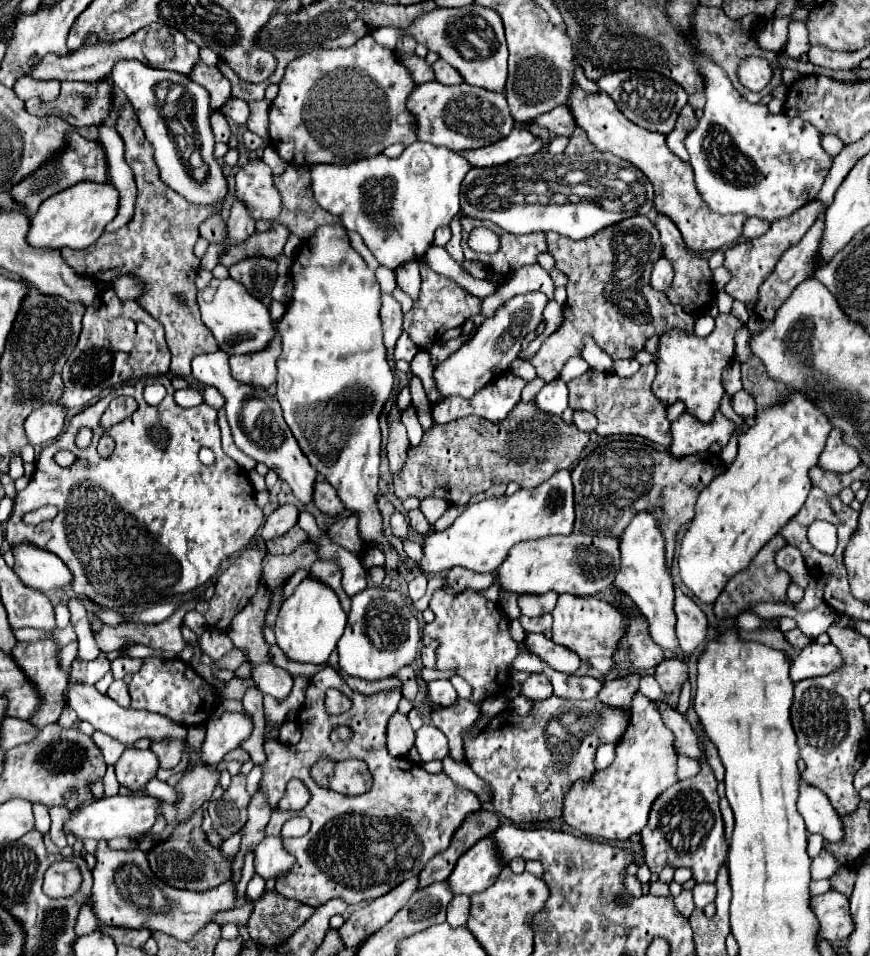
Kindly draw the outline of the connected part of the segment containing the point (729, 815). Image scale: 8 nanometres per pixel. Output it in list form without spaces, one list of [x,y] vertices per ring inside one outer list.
[[[725,796],[721,798],[721,814],[723,814],[723,822],[725,822],[725,836],[731,838],[731,832],[733,832],[733,812],[731,812],[731,806],[729,806]]]

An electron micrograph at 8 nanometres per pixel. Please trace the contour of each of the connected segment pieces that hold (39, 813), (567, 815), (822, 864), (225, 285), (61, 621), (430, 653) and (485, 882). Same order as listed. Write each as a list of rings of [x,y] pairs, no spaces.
[[[35,804],[33,812],[35,812],[35,830],[43,835],[47,834],[51,826],[49,810],[45,806],[41,806],[41,804]]]
[[[635,694],[631,712],[633,712],[631,722],[617,744],[617,756],[615,756],[613,764],[605,770],[597,770],[593,780],[589,780],[589,782],[579,780],[567,794],[563,820],[571,828],[579,830],[583,836],[595,836],[595,838],[603,838],[603,840],[627,840],[631,834],[641,832],[641,828],[645,828],[645,824],[647,824],[651,800],[655,800],[655,796],[659,796],[659,792],[663,792],[663,788],[669,788],[671,784],[677,782],[677,776],[675,776],[677,756],[675,756],[675,748],[673,748],[673,734],[663,724],[655,704],[641,694]]]
[[[821,850],[819,856],[812,860],[811,878],[812,880],[829,879],[841,865],[833,858],[828,850]]]
[[[213,278],[203,290],[197,292],[197,304],[203,324],[215,336],[219,348],[227,354],[263,350],[275,336],[269,310],[257,298],[253,298],[243,284],[239,284],[233,278]]]
[[[65,604],[55,606],[55,620],[57,620],[57,628],[65,628],[71,622],[71,612]]]
[[[429,644],[429,646],[421,648],[421,662],[423,662],[425,668],[433,668],[433,664],[435,664],[435,650],[437,650],[437,644]]]
[[[491,836],[479,840],[473,848],[469,848],[455,864],[451,876],[447,878],[447,884],[453,892],[453,896],[459,894],[477,894],[489,888],[503,866],[497,860],[497,850],[493,848]]]

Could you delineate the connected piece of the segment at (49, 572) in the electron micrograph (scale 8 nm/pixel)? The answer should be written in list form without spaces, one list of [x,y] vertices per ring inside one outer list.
[[[29,542],[13,544],[11,548],[15,556],[13,570],[29,588],[41,592],[55,588],[71,588],[71,572],[59,556],[43,548],[35,548]]]

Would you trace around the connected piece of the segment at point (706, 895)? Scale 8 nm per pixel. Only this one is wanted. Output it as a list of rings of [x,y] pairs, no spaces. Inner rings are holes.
[[[695,884],[695,888],[693,888],[695,906],[705,908],[713,900],[715,900],[715,884]]]

